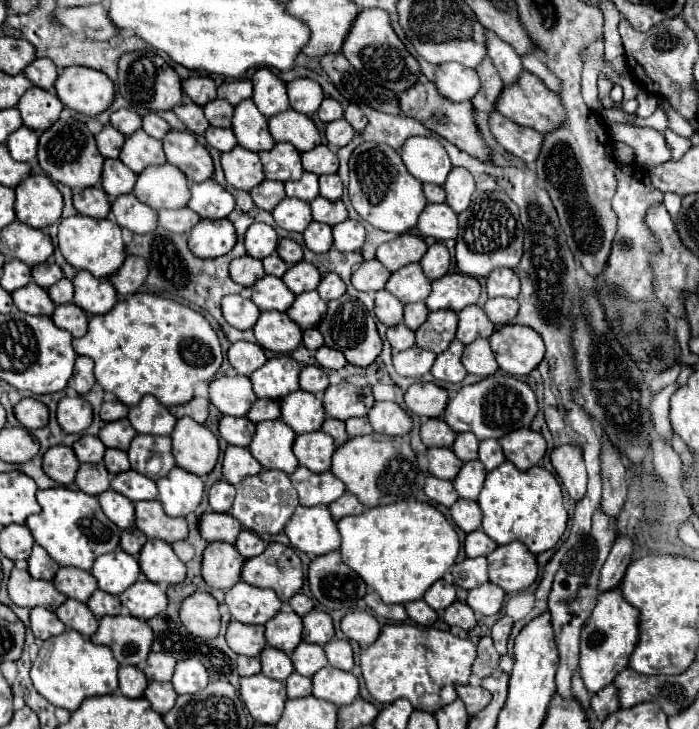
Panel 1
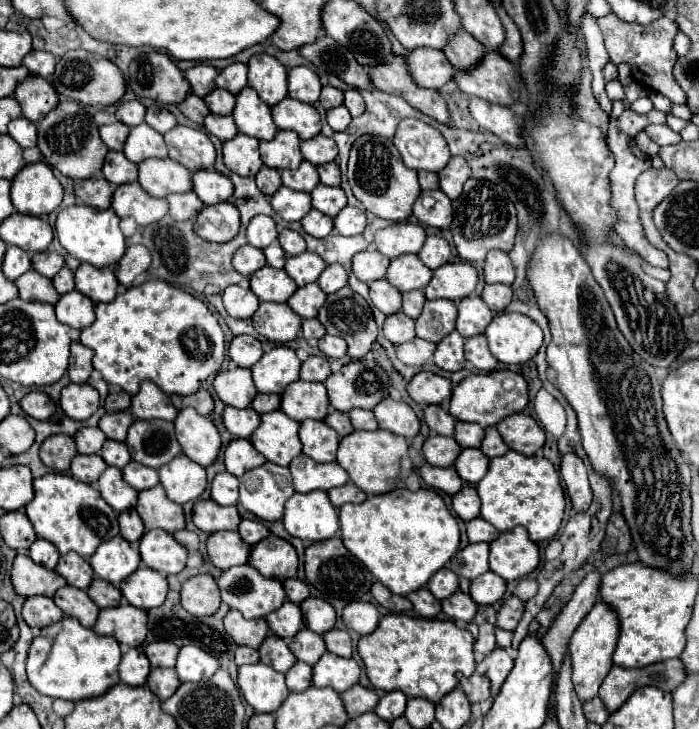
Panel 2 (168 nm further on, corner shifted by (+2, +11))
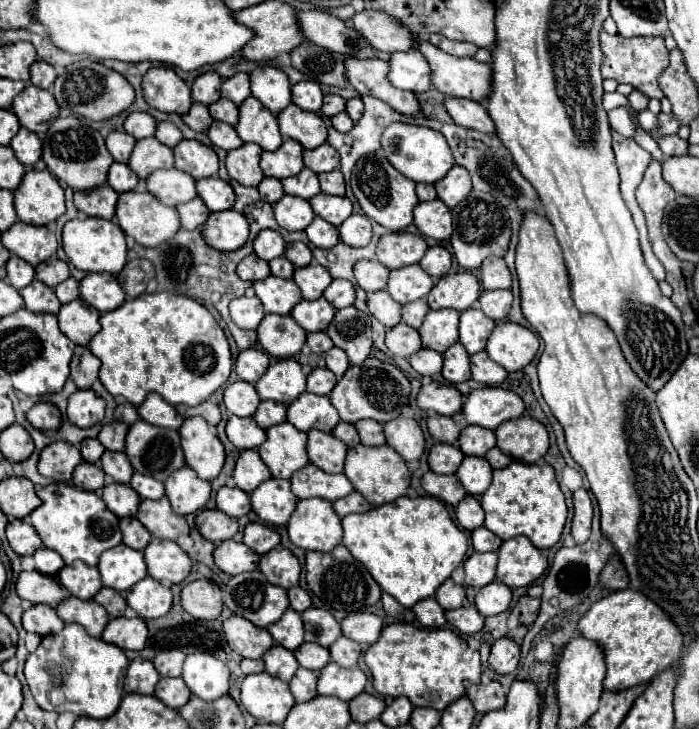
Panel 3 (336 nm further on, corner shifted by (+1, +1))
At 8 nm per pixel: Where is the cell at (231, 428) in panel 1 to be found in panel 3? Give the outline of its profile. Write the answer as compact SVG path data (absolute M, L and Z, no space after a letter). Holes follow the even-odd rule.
M231 417L227 421L227 437L237 449L257 449L265 439L265 431L255 423L253 417Z

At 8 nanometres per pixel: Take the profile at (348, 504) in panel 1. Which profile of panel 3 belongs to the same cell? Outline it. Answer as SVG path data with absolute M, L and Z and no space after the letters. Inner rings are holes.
M353 491L351 495L347 495L347 497L343 497L343 499L337 499L337 501L333 503L333 507L335 507L335 513L337 513L339 517L351 515L351 513L365 513L365 511L371 509L371 505L365 501L365 497L359 495L357 491Z

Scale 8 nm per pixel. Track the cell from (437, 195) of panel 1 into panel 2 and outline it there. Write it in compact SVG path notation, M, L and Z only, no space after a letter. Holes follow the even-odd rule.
M418 171L418 179L420 179L420 187L422 189L436 189L438 187L438 175L436 173Z

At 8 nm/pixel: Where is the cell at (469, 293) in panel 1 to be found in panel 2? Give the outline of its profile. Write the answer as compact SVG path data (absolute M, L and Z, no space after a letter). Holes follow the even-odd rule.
M446 263L434 271L428 287L424 289L426 299L450 299L460 301L468 297L478 283L478 273L470 263Z

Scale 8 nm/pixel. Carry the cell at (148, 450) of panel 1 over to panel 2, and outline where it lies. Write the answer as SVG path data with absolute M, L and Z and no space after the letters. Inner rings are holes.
M136 419L128 429L126 445L134 461L160 469L180 453L174 437L174 423L170 421L140 421Z

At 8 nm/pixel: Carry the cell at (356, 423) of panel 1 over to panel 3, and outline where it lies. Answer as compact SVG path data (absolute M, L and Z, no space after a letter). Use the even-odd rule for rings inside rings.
M363 419L359 423L355 423L361 443L363 445L383 445L385 443L385 435L383 435L383 425L373 421L373 419Z

